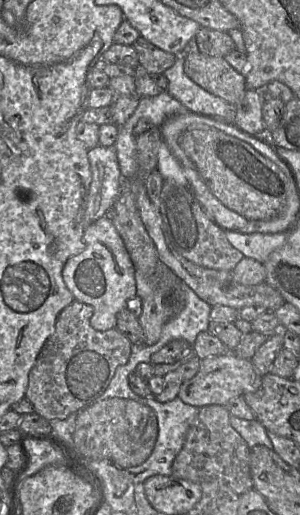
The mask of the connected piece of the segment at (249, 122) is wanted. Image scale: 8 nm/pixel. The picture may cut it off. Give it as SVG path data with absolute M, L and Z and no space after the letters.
M247 89L244 99L236 106L236 117L234 124L242 131L253 135L265 134L262 108L264 93L262 90Z

